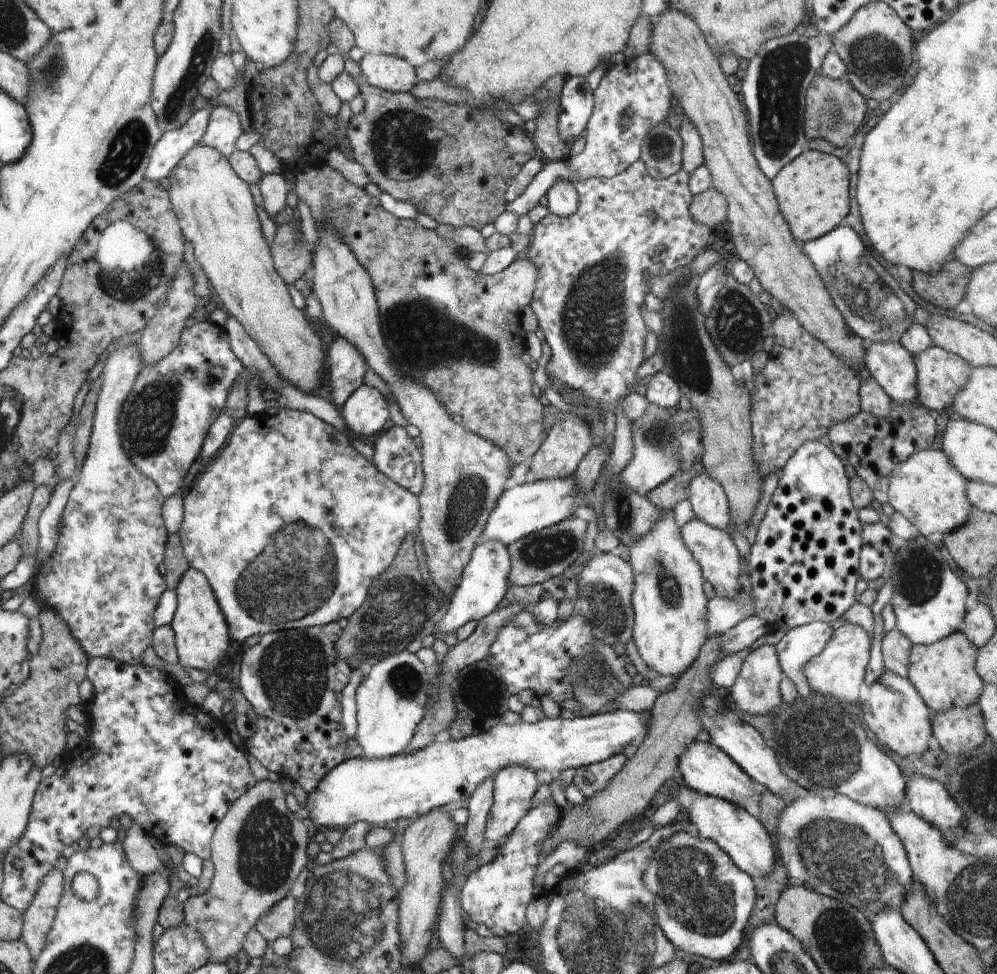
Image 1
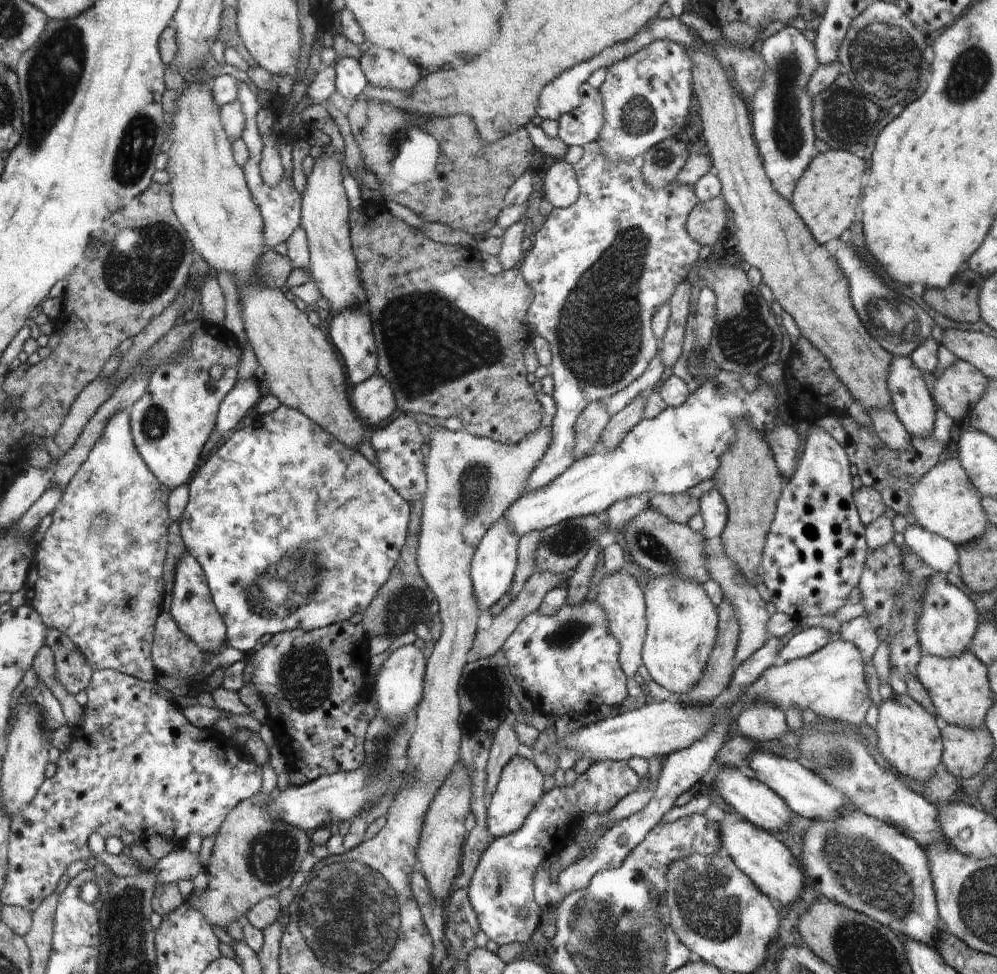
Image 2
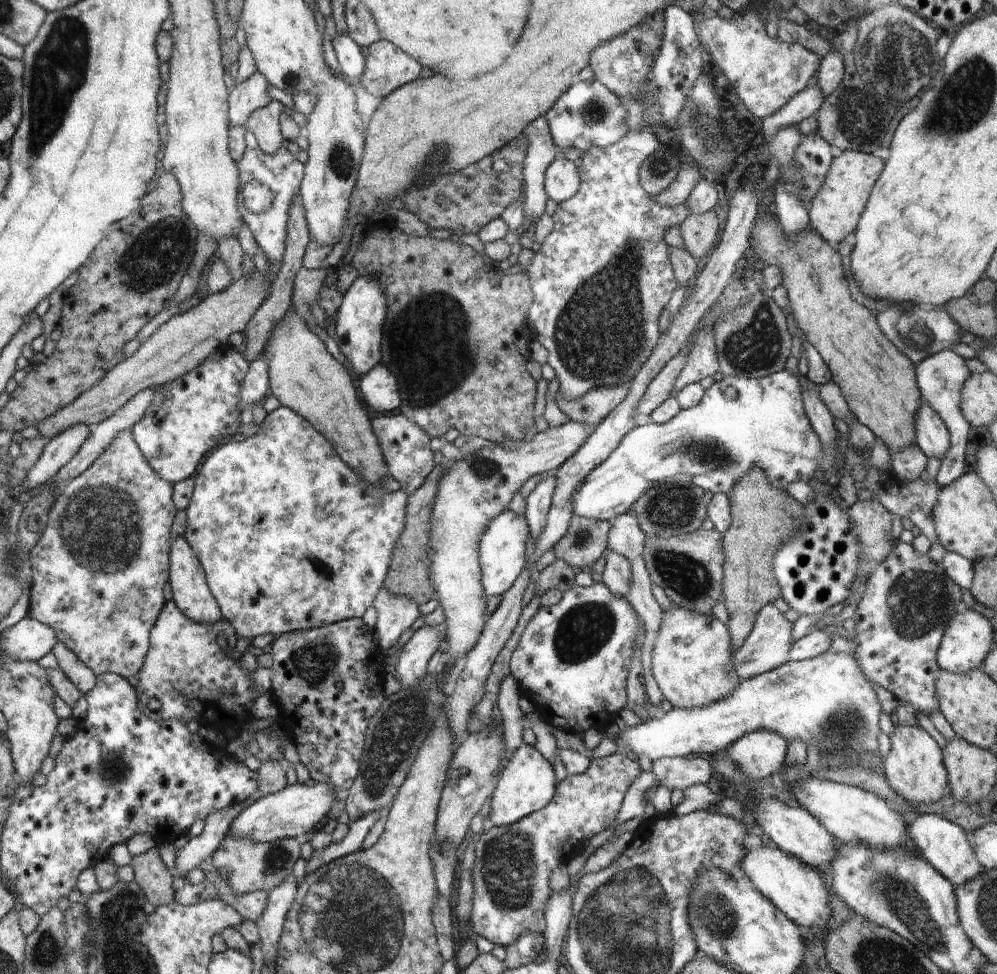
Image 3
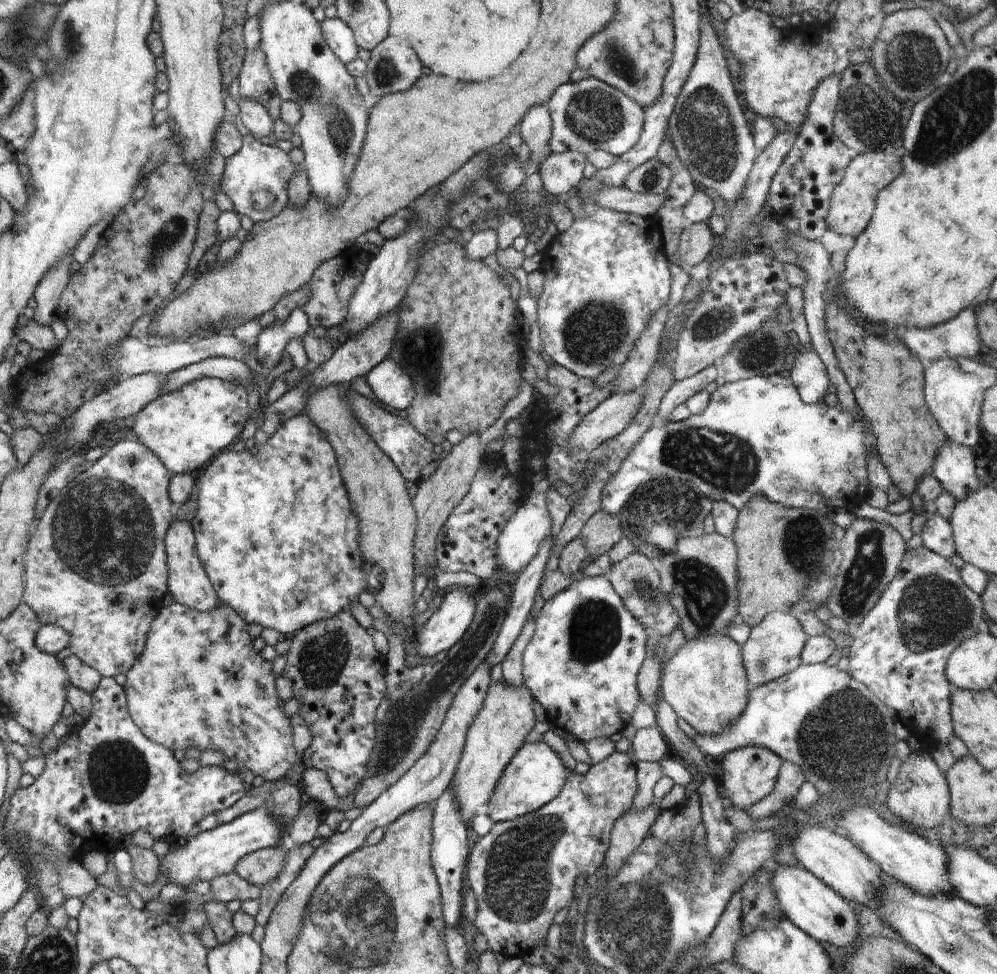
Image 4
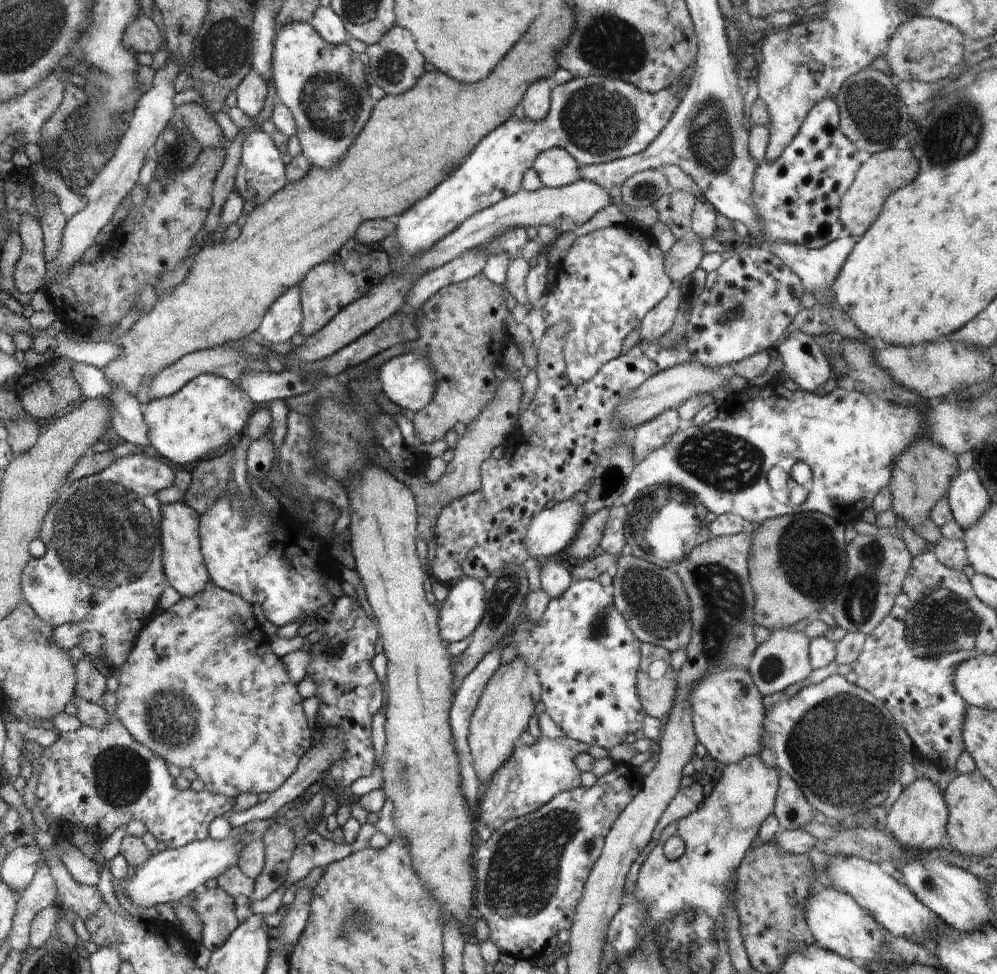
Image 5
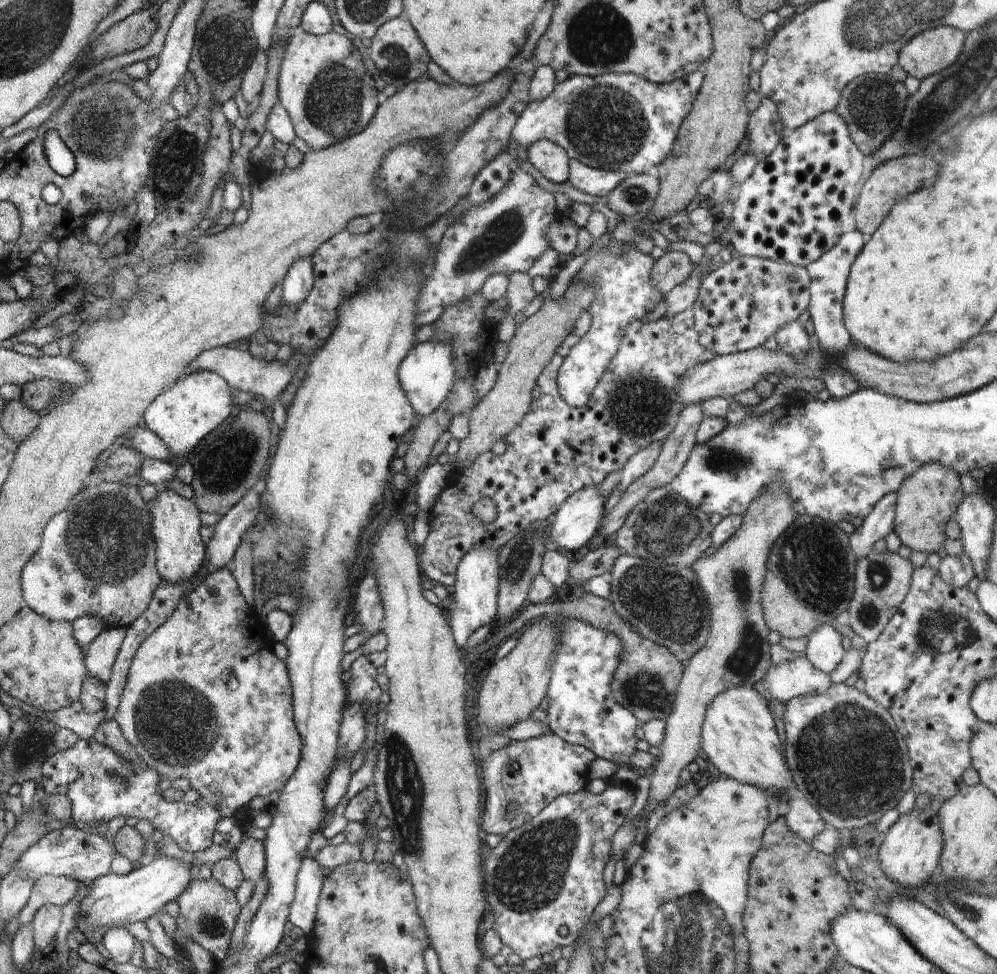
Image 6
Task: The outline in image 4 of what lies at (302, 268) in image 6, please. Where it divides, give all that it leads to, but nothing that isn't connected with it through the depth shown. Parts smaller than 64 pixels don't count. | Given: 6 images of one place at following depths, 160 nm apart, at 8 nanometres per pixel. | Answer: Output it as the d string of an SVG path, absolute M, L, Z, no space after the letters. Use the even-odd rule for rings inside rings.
M300 306L295 307L284 320L276 318L272 324L262 328L255 347L266 372L280 362L282 352L292 338L303 339L311 331L308 317Z

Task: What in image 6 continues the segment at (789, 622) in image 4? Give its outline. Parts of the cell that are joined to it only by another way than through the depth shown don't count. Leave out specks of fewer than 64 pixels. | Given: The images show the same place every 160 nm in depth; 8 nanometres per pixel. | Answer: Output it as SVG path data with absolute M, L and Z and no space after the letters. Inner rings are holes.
M805 653L786 664L770 664L760 684L764 684L770 698L787 703L798 696L822 694L830 688L831 677L814 667Z

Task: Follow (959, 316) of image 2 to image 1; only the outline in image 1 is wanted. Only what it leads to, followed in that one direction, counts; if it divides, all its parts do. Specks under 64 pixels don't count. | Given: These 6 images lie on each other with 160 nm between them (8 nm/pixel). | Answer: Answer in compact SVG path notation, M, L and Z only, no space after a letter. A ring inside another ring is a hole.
M952 257L937 273L912 272L912 286L926 302L940 308L955 309L965 298L972 273L973 269Z

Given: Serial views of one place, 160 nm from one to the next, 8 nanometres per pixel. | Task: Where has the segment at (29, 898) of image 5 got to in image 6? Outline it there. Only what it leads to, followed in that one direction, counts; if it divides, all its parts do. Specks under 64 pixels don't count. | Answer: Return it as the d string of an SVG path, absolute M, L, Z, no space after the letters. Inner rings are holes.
M42 876L36 878L33 887L32 898L25 908L22 908L21 914L18 916L18 928L30 926L36 912L42 906L54 904L63 907L69 903L78 892L79 882L74 879L68 879L62 876Z

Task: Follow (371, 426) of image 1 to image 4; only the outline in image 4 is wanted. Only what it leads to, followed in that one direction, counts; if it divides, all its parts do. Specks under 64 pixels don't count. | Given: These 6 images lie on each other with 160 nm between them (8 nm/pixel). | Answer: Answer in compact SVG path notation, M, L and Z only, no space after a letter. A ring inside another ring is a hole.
M386 358L364 376L372 392L384 406L407 410L413 403L415 395L413 377L397 361Z

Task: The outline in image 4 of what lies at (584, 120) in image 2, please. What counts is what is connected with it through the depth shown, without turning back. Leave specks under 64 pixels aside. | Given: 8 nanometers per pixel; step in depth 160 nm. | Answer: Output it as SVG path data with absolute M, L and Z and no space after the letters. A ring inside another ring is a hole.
M594 77L561 84L544 103L551 116L547 150L552 154L576 151L586 157L594 150L605 150L614 156L623 155L638 142L645 121L643 106L617 88Z

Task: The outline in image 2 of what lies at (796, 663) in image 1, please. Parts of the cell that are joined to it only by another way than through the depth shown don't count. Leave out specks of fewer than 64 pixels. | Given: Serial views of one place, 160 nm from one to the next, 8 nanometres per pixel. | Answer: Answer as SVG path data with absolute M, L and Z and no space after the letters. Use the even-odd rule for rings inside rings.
M810 627L799 634L794 634L788 642L784 642L777 658L778 664L793 661L817 650L828 644L830 633L823 627Z

